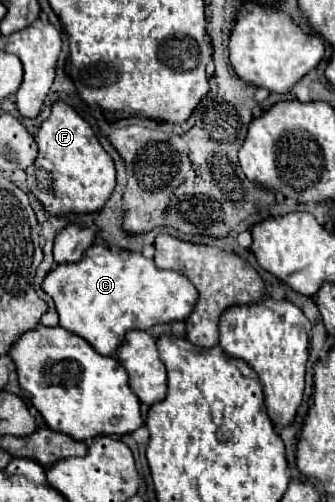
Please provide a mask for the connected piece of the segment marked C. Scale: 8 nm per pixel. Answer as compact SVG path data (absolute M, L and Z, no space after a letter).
M92 245L78 263L58 265L56 269L52 269L42 281L42 289L54 299L56 311L60 315L60 327L86 339L102 355L114 355L128 331L134 329L150 331L156 323L186 321L198 301L194 285L178 271L162 271L154 265L154 261L144 259L140 253L132 251L112 253L106 245Z

